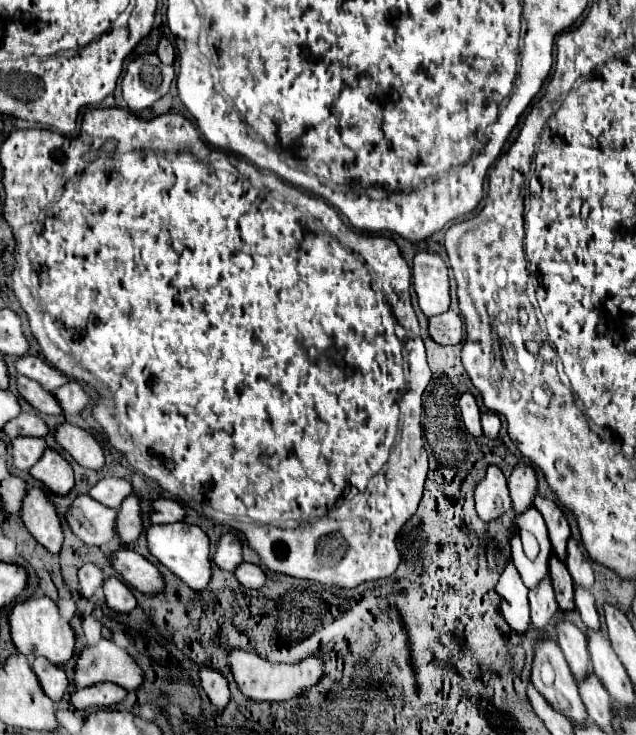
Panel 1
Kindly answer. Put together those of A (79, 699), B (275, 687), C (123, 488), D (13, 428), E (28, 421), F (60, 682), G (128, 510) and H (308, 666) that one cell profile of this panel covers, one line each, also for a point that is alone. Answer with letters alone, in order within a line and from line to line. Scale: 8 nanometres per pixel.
A
B H
C
D E
F
G

